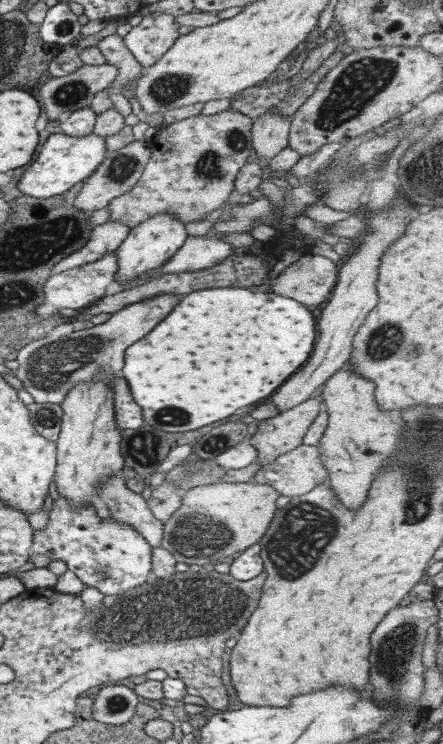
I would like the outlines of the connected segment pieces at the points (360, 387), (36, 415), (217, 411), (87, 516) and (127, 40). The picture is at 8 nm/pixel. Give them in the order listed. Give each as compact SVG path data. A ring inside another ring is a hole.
M346 361L325 380L319 395L323 409L328 414L325 431L316 445L319 461L327 473L327 486L347 510L357 510L365 502L375 474L381 473L385 458L393 454L405 436L399 412L381 412L375 403L373 390L373 382L365 380L363 376L355 376Z
M31 403L27 408L34 430L46 440L55 442L60 432L61 407L57 404Z
M247 288L197 290L197 292L191 292L191 294L185 294L179 300L179 304L167 314L167 318L163 318L149 334L145 334L145 338L137 340L133 346L127 346L127 350L125 350L125 366L123 366L123 372L120 372L120 375L125 378L135 404L141 406L145 424L149 424L149 426L153 426L157 430L163 430L163 432L187 432L187 430L195 430L195 428L207 426L211 422L223 420L223 418L231 416L237 408L255 404L261 398L275 392L275 388L281 386L281 382L285 382L309 358L309 352L313 348L313 340L315 340L315 320L311 316L311 312L303 304L299 304L299 302L295 302L291 298L285 298L285 296L279 296L279 294L273 294L273 292L257 294L257 292L251 292Z
M66 499L52 502L43 530L32 530L30 552L33 556L52 556L52 560L65 561L71 571L87 587L107 596L125 594L147 582L152 573L151 547L133 526L113 522L97 516L92 505L75 511Z
M149 14L123 36L123 43L142 67L151 66L179 38L179 23L169 14Z

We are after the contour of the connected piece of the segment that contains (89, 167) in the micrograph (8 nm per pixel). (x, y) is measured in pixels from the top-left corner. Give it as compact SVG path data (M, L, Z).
M93 132L79 138L63 133L50 134L41 144L37 158L17 179L17 190L23 196L33 196L33 198L51 198L51 200L58 198L73 184L89 177L103 161L106 153L105 140L101 136L95 136Z

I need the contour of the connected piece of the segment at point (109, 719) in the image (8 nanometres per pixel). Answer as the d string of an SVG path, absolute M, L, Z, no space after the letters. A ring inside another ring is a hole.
M124 685L101 687L92 700L93 720L112 725L127 725L135 712L137 695Z

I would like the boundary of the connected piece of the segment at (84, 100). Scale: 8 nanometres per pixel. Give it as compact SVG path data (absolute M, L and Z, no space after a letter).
M107 62L97 66L83 64L80 68L77 68L65 77L53 77L46 84L41 84L41 88L39 88L39 104L41 104L41 110L47 116L48 121L55 119L61 120L70 113L74 113L75 110L88 108L94 94L111 85L116 77L117 67Z

